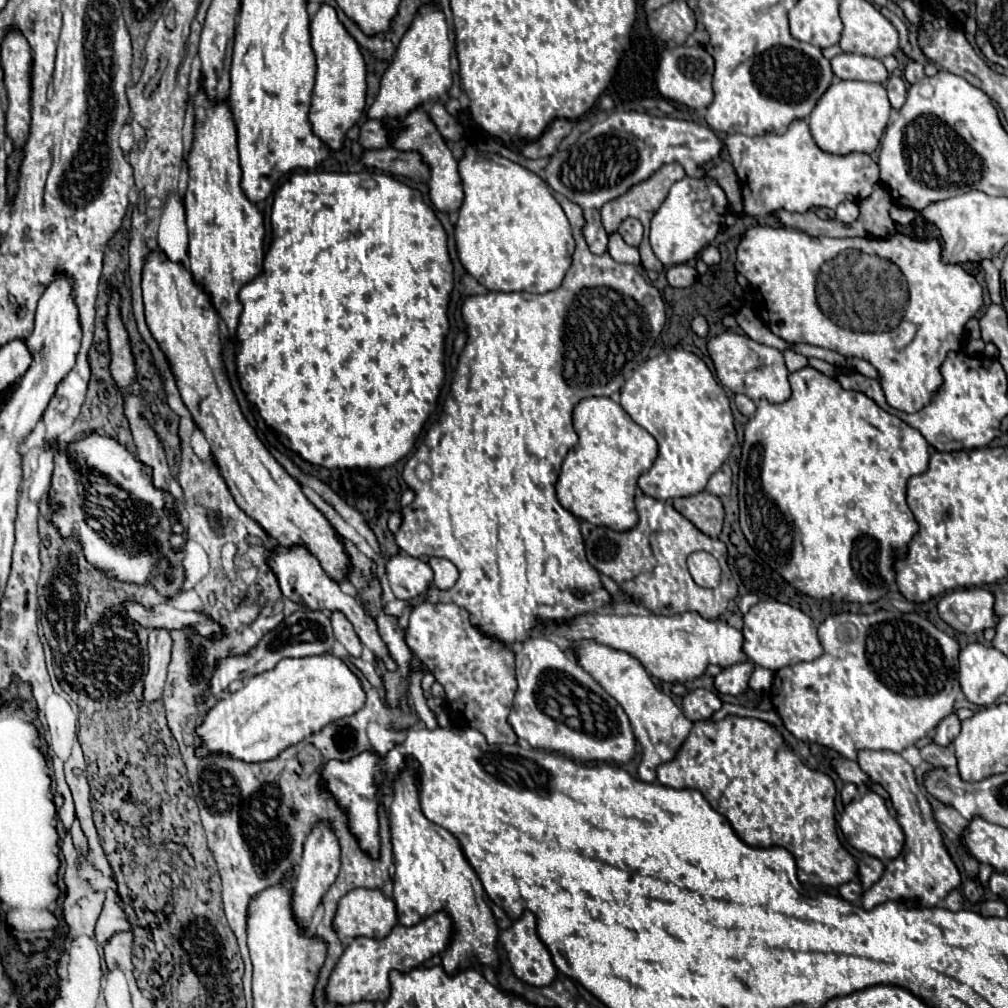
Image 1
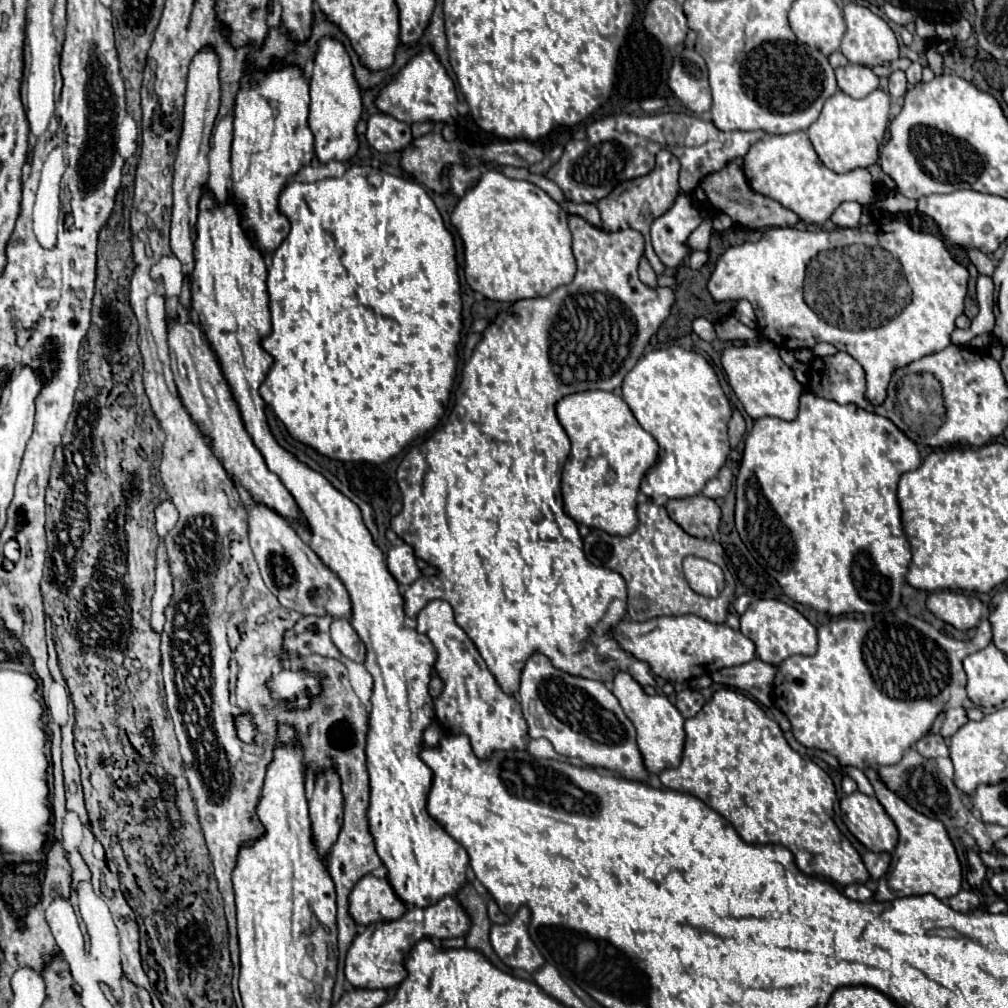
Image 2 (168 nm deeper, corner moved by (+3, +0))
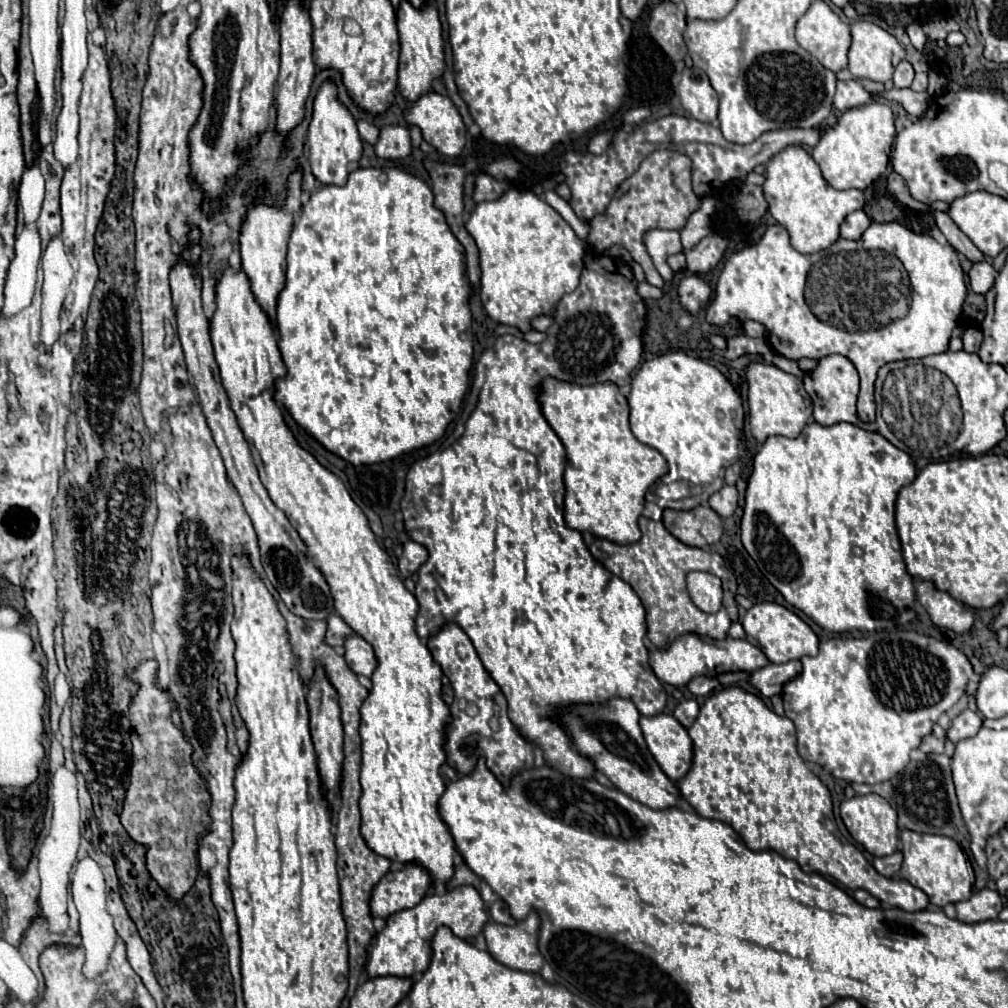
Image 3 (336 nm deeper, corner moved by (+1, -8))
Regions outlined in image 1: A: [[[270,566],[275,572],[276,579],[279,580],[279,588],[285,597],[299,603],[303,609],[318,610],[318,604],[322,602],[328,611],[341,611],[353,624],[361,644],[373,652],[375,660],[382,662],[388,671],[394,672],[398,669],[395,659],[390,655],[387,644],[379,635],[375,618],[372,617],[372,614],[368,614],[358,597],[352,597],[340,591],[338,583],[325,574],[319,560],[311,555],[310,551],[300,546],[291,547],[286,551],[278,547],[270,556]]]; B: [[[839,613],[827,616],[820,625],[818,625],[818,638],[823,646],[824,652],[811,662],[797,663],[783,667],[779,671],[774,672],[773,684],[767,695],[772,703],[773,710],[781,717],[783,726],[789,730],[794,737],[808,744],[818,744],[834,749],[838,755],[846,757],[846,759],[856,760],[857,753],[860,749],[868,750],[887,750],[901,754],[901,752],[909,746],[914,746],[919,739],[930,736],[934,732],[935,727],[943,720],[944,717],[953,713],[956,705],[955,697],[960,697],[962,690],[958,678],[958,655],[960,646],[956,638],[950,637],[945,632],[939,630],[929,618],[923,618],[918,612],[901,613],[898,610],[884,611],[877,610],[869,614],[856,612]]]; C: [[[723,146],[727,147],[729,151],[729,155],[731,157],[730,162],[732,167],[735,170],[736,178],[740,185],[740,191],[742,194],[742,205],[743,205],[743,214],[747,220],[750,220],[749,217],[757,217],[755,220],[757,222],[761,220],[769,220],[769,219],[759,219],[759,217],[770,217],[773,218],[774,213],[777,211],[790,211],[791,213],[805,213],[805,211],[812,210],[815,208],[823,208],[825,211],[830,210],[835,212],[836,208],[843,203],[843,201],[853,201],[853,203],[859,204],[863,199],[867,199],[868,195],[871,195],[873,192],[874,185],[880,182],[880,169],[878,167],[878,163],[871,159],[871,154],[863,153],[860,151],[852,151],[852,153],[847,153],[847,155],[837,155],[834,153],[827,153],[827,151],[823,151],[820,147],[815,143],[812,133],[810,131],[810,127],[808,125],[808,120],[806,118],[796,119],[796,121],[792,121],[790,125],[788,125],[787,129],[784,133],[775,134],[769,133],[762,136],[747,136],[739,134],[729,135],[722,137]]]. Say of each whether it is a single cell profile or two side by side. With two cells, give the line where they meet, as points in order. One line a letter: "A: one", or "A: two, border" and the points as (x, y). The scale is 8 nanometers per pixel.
A: one
B: one
C: one

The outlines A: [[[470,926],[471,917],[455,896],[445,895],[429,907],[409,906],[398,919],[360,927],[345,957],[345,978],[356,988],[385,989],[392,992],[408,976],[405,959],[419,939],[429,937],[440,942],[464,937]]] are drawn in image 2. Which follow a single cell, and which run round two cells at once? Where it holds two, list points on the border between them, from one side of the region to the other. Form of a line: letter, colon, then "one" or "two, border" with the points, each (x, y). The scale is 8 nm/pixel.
A: one

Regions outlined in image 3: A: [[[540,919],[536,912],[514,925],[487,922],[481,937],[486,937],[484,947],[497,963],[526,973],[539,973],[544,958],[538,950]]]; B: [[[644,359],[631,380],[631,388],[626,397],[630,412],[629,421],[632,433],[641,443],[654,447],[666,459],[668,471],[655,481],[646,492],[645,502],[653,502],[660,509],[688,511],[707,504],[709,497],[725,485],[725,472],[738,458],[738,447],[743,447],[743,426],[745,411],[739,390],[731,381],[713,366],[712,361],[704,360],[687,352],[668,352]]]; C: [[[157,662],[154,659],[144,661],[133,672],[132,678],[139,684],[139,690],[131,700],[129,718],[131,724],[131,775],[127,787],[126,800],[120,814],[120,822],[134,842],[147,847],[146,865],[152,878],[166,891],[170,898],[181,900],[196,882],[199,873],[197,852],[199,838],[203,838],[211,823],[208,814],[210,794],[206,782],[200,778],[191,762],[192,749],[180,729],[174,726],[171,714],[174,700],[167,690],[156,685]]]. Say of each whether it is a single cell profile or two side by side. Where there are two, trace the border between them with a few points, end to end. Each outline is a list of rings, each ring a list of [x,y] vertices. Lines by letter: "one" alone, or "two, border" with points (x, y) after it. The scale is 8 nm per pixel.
A: one
B: one
C: one

